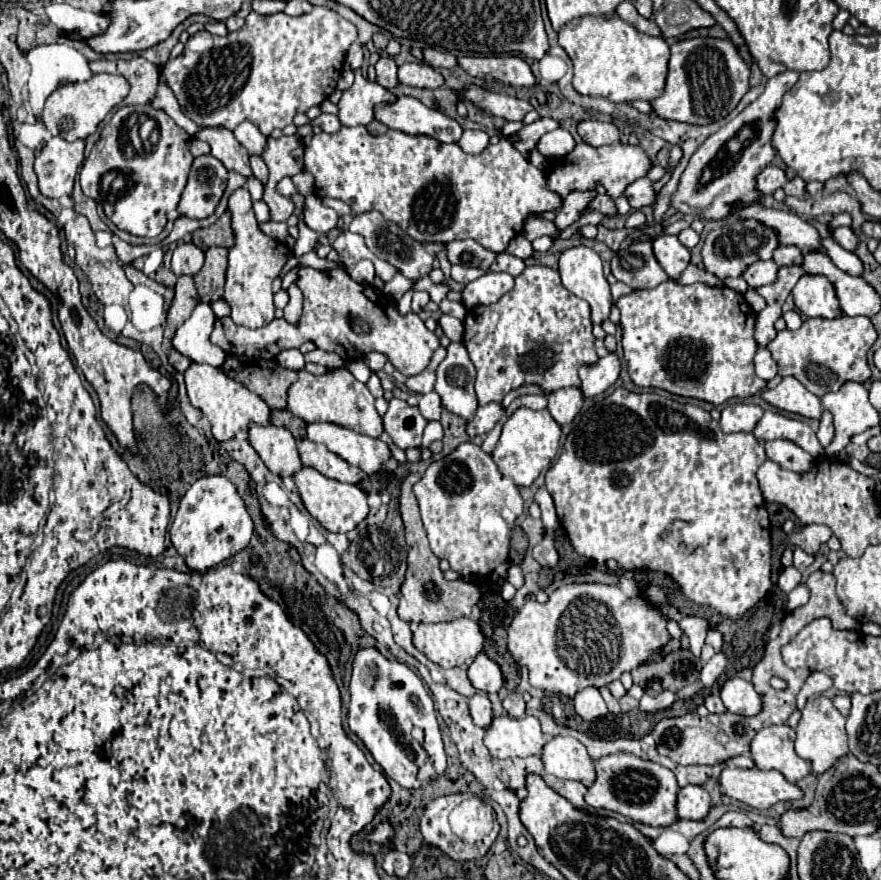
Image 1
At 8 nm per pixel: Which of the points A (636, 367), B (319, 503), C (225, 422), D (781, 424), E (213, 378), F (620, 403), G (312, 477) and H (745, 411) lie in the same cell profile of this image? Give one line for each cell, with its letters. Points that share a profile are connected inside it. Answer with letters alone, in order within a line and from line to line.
A
B G
C E
D
F
H

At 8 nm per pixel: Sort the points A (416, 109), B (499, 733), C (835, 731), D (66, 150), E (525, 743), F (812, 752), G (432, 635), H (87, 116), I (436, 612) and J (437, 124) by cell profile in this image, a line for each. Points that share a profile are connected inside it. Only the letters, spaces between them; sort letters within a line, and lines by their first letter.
A J
B E
C F
D
G
H
I

